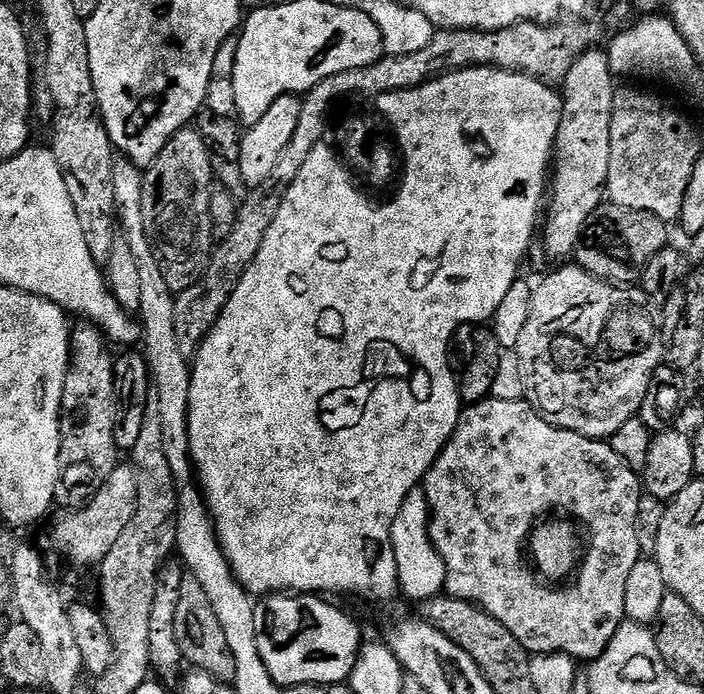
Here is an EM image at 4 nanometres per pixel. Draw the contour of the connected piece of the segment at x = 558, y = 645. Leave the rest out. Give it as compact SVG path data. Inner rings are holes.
M527 399L514 402L479 400L461 411L454 434L422 481L422 491L428 499L428 533L442 562L446 562L447 595L456 600L469 600L483 608L502 622L532 656L560 652L577 662L594 662L608 649L614 634L626 620L626 578L630 578L630 570L642 559L636 529L642 480L614 454L611 443L555 428L530 407ZM560 512L569 512L580 520L616 520L616 544L608 540L612 536L610 529L598 529L592 544L600 548L605 543L600 552L600 572L581 571L580 581L573 588L556 586L551 592L547 588L549 585L533 569L532 573L523 568L524 539L529 539L538 518L564 514Z

